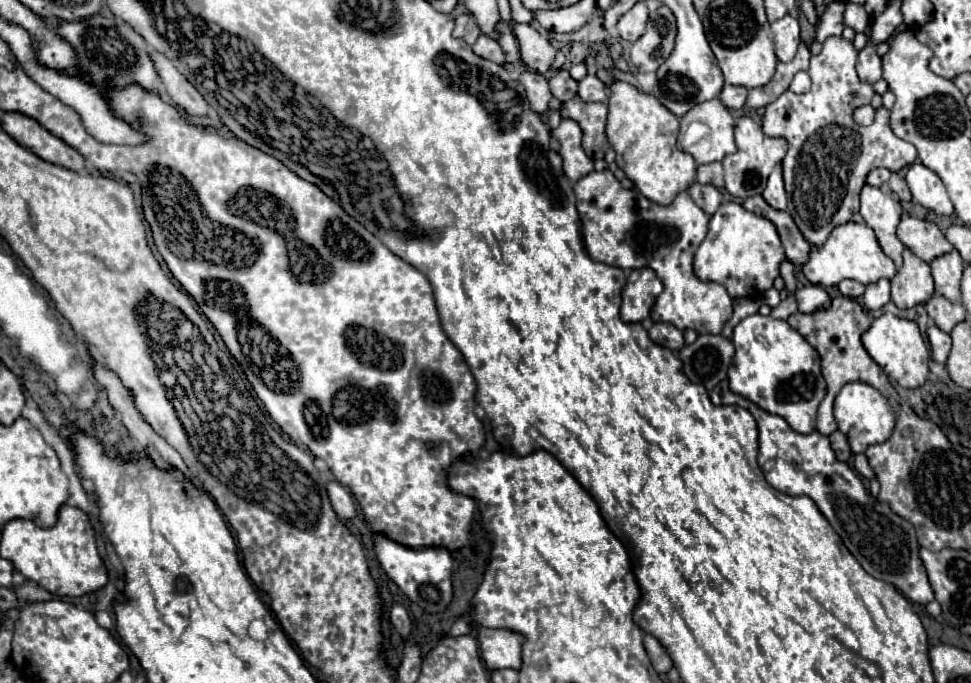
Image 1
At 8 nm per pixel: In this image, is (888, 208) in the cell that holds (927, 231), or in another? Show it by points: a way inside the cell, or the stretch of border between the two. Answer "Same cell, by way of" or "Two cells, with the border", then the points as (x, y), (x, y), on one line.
Two cells, with the border (904, 212), (902, 217), (900, 217), (900, 222), (897, 226), (897, 236), (899, 237), (899, 240), (903, 242), (906, 249)

